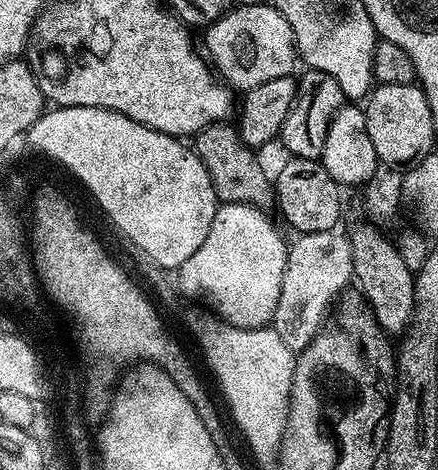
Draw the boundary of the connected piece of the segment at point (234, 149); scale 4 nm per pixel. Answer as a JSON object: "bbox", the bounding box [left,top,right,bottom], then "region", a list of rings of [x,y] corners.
{"bbox":[192,123,276,206],"region":[[[215,123],[204,127],[192,138],[192,148],[204,163],[208,175],[212,179],[212,187],[216,191],[219,202],[235,205],[273,206],[276,198],[271,178],[266,178],[262,165],[257,161],[255,150],[247,149],[238,140],[238,131],[233,124]]]}

